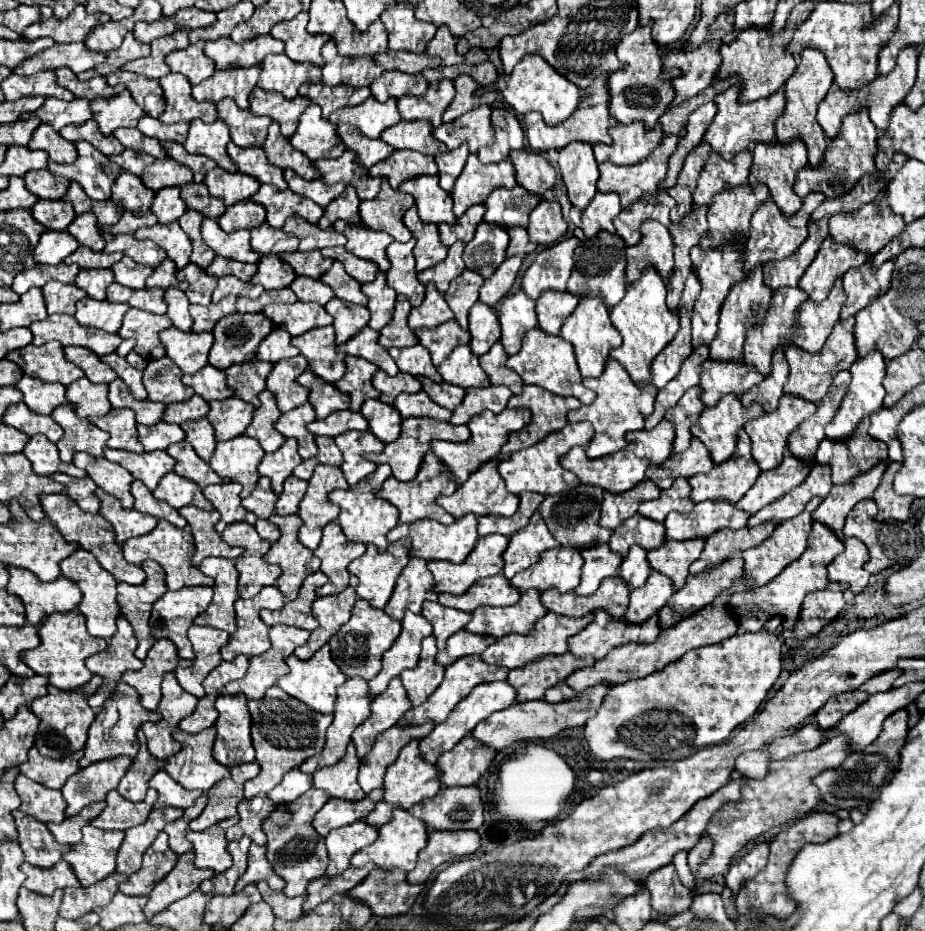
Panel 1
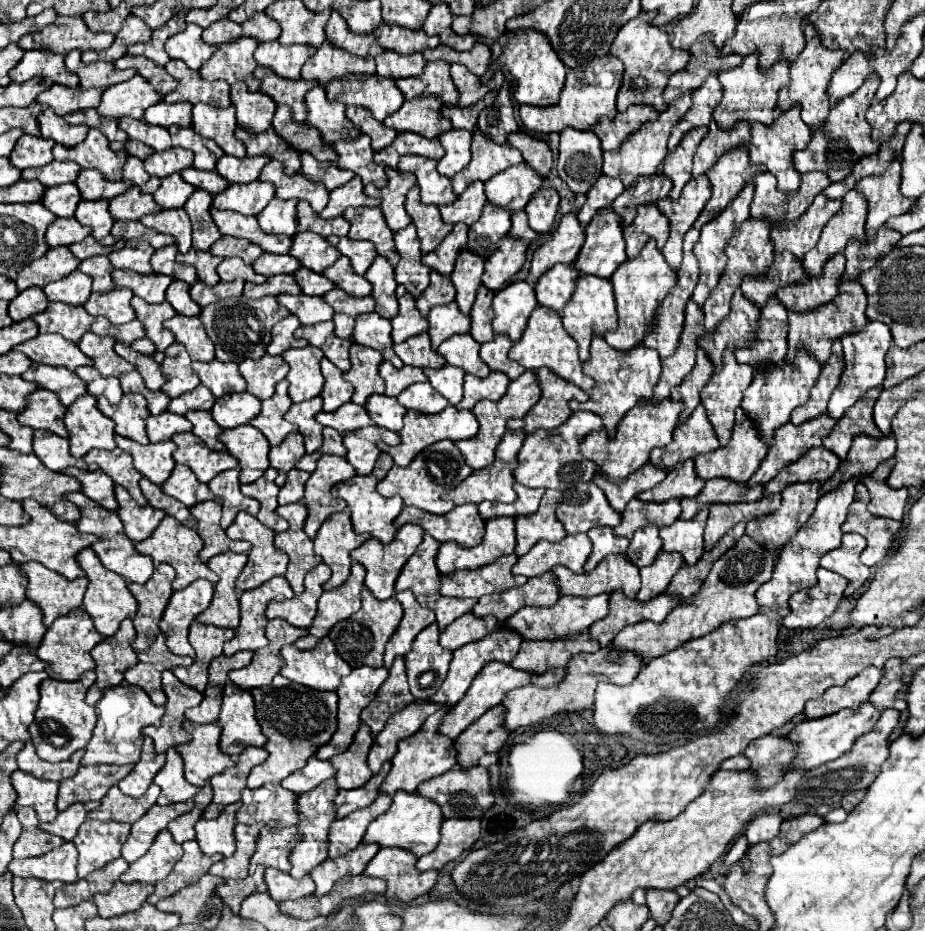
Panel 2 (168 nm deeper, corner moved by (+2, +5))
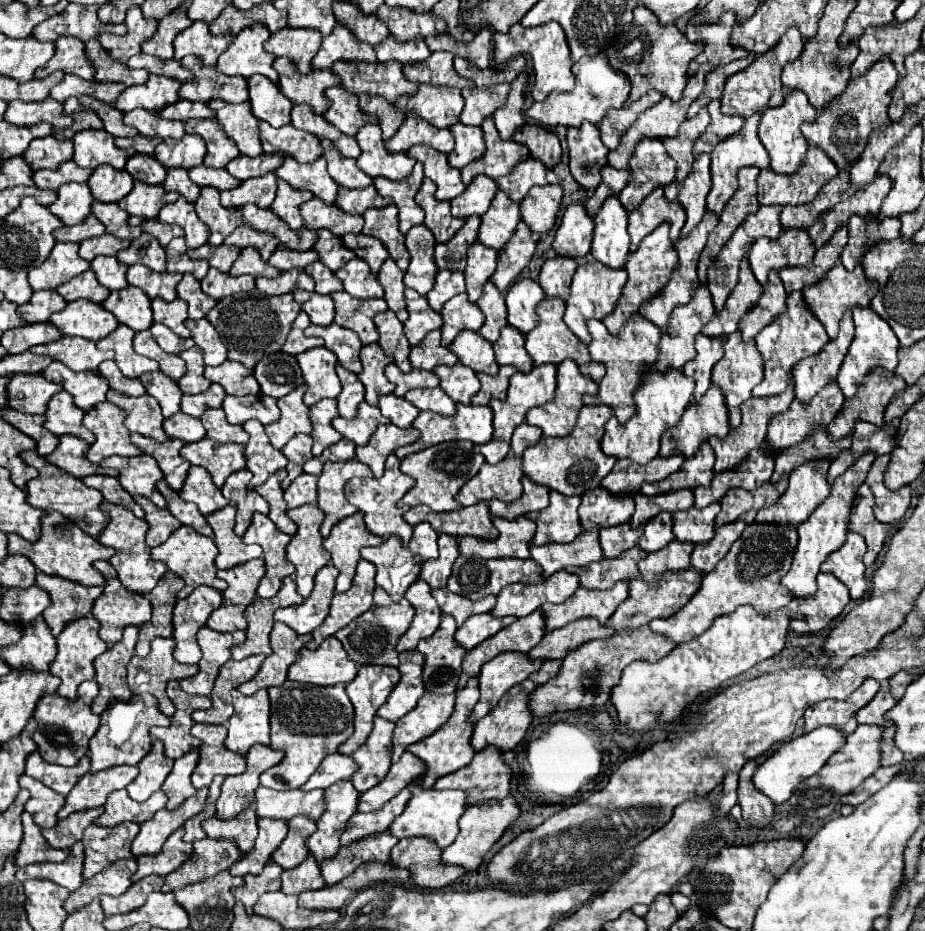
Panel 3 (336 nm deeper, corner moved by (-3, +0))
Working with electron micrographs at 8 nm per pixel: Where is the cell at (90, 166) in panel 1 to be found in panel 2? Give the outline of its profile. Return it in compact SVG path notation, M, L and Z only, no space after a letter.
M90 128L86 140L72 148L56 144L54 158L56 160L72 160L72 162L80 164L82 168L96 168L96 170L102 170L106 174L106 178L120 180L122 166L124 166L128 154L124 150L112 152L108 138L100 130Z

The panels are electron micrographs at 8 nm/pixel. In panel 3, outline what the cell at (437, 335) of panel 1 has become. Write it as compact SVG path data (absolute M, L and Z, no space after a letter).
M465 293L449 299L441 309L441 317L443 317L443 327L441 327L443 347L449 347L463 329L479 331L483 325L483 315L479 307L471 303Z

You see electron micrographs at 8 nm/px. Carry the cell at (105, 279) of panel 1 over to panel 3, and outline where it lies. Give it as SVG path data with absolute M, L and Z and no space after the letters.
M95 257L91 261L91 271L95 273L97 281L101 285L105 285L107 289L125 289L127 287L127 281L125 281L125 271L127 271L127 265L119 263L117 257Z

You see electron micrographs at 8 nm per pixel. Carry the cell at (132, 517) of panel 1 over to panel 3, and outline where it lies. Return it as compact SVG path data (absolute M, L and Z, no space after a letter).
M135 495L133 499L141 505L141 509L145 511L145 521L149 523L149 531L145 539L149 547L157 547L163 541L167 541L171 531L175 531L181 525L177 523L177 519L173 519L173 515L169 515L169 509L159 509L149 499L139 497L139 495Z

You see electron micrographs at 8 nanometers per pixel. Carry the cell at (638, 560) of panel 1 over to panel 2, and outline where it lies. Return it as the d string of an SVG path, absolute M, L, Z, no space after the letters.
M644 526L636 530L636 534L632 536L628 546L628 558L642 568L648 566L648 562L652 562L652 558L660 550L662 550L662 542L658 536L658 526Z

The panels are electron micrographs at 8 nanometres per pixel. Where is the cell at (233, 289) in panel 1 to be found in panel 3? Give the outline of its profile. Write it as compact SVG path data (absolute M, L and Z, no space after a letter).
M247 247L247 249L241 249L241 255L237 257L237 261L233 263L229 275L233 277L239 277L239 275L253 275L253 277L267 277L267 279L275 279L277 275L281 275L279 269L271 267L269 263L261 261L261 255Z

